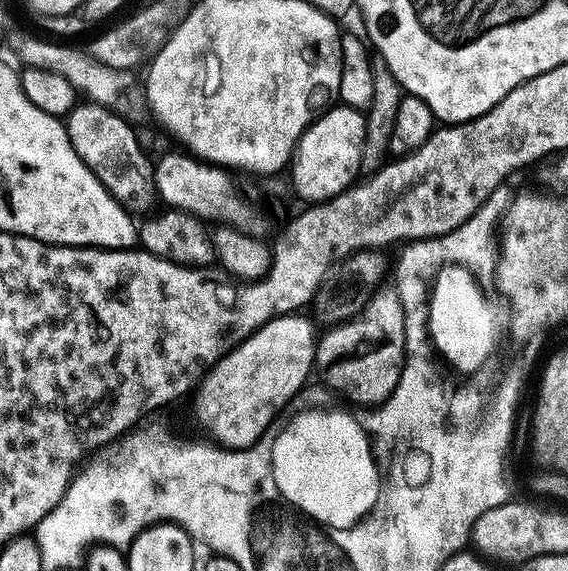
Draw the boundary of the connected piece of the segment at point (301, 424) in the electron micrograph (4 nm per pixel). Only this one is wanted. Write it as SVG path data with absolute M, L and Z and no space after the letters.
M347 411L301 412L296 419L284 425L283 432L271 447L273 486L281 489L292 508L303 511L321 524L328 527L353 525L355 515L359 515L359 511L367 511L367 507L371 507L371 499L375 499L375 467L371 467L375 454L367 455L367 443L363 443L366 436L362 422Z

